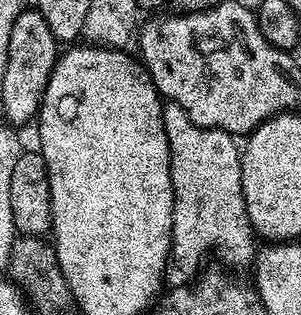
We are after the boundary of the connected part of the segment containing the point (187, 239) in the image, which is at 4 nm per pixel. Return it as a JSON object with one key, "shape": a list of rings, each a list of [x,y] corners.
{"shape":[[[165,102],[163,109],[173,189],[171,266],[192,277],[205,266],[204,258],[217,251],[229,268],[251,268],[256,262],[258,243],[242,197],[241,148],[237,140],[217,127],[194,125],[176,103]]]}

